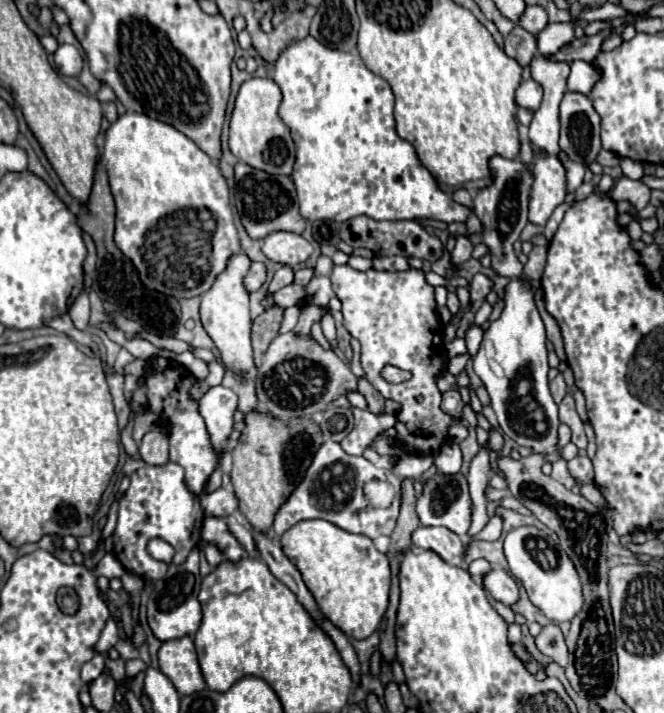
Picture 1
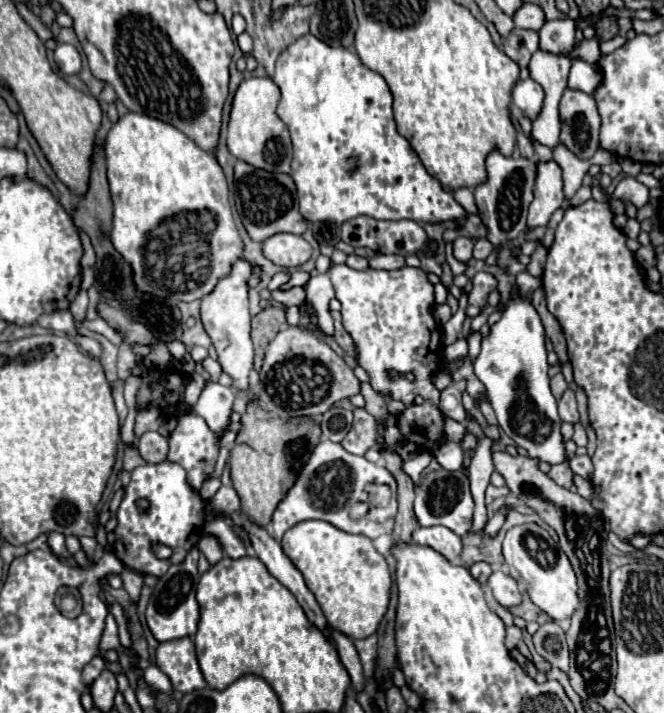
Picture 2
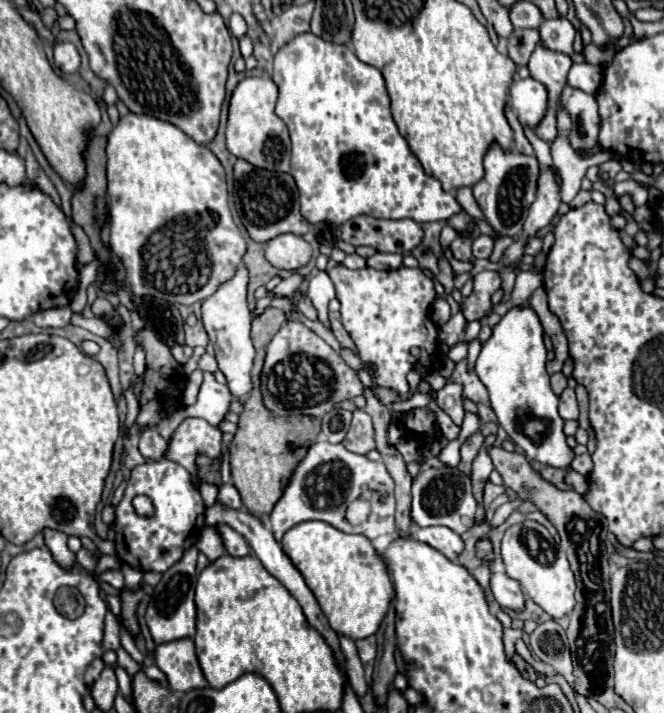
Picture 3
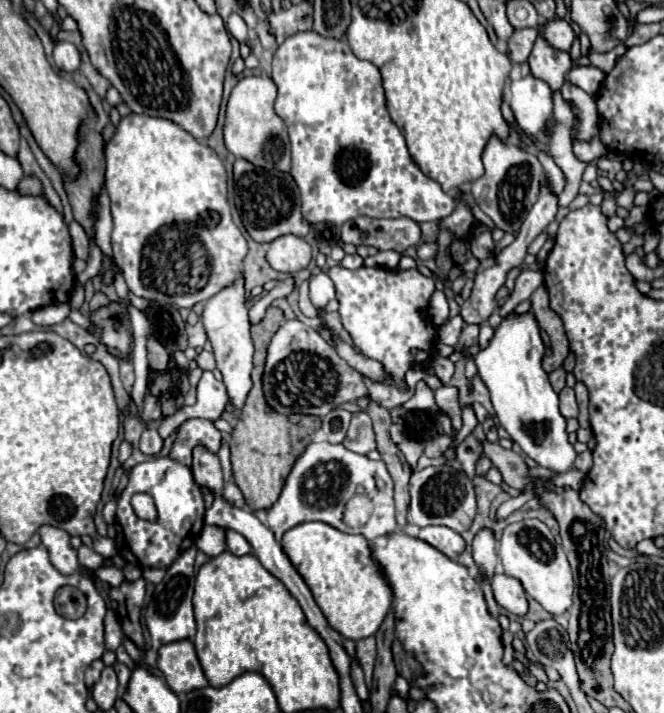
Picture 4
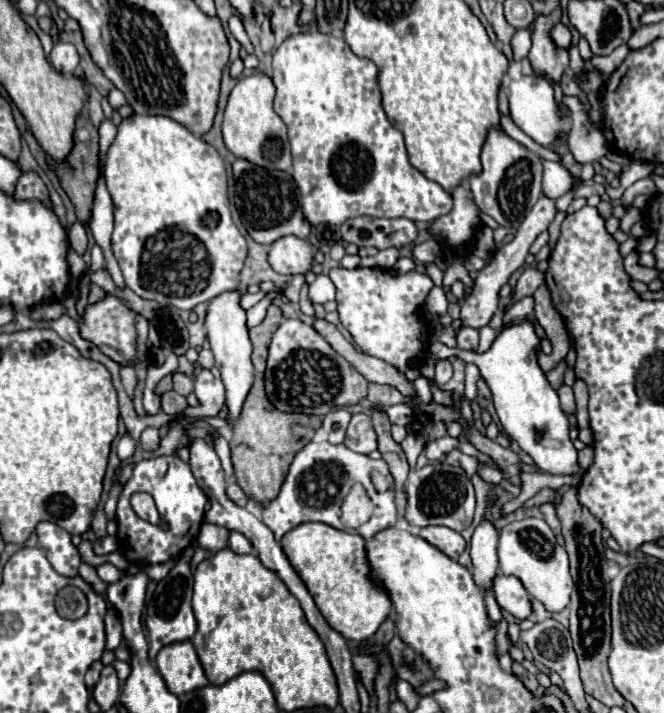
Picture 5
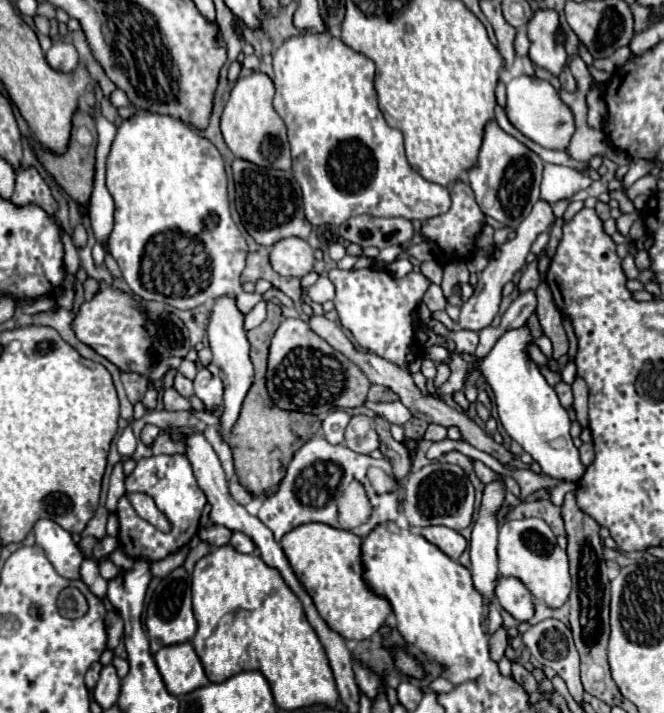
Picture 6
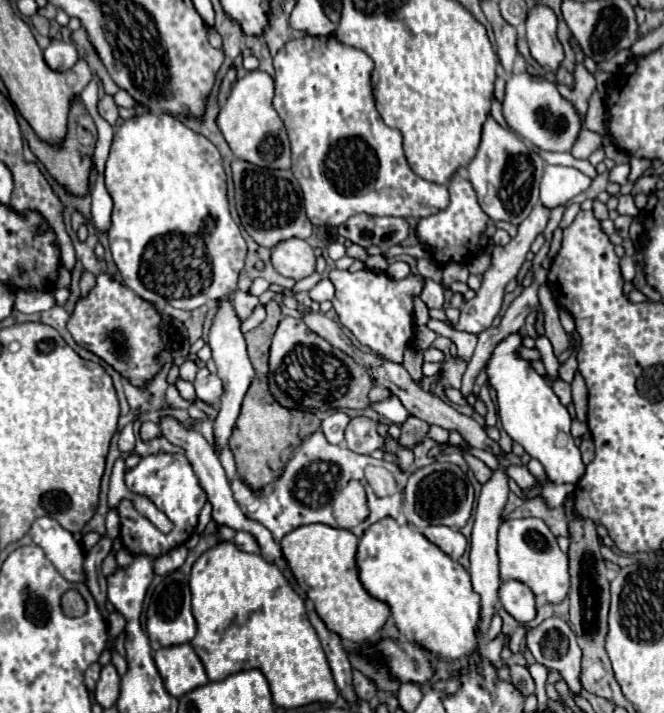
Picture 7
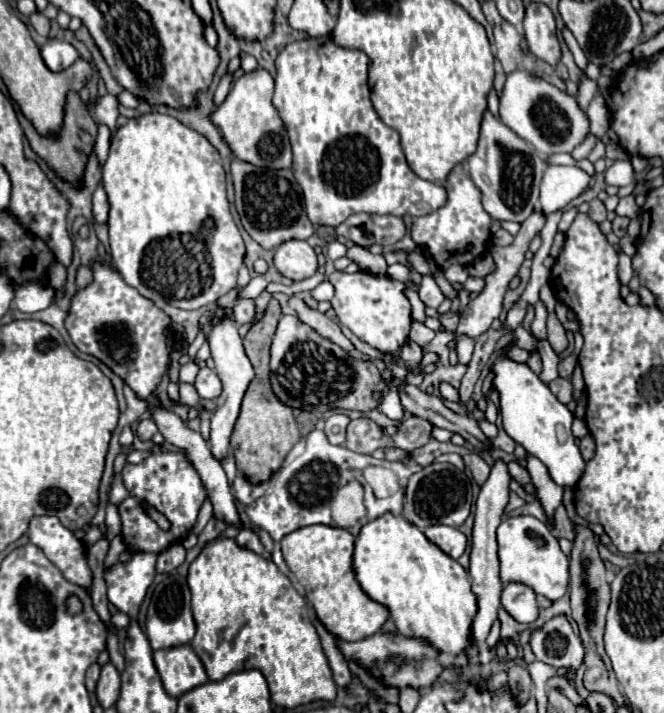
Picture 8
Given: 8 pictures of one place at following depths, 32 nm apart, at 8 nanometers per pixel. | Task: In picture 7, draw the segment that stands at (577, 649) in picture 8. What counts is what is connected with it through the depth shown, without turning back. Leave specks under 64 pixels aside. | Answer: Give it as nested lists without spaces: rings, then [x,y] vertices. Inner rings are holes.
[[[548,618],[540,626],[526,632],[526,644],[538,664],[556,670],[574,696],[580,696],[580,658],[572,628],[560,618]]]

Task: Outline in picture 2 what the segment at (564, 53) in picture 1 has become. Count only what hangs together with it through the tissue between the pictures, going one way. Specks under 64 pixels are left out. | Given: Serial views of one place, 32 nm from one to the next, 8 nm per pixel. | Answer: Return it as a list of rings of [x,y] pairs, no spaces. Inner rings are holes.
[[[594,36],[594,38],[590,38],[590,40],[582,40],[582,42],[576,44],[576,46],[572,48],[572,52],[568,52],[566,56],[568,56],[570,60],[580,58],[580,60],[584,60],[584,62],[588,62],[588,64],[596,64],[598,58],[600,58],[600,38]]]

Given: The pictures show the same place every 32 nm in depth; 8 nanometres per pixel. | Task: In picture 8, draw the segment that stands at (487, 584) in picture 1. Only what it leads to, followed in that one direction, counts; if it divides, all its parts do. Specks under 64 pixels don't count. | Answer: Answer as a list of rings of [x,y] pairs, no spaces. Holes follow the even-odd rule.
[[[504,584],[502,586],[502,606],[520,624],[530,624],[538,618],[536,594],[524,584]]]

